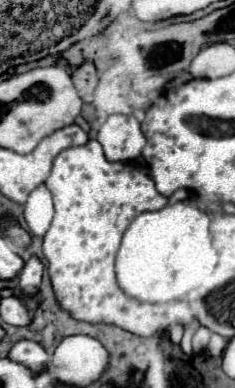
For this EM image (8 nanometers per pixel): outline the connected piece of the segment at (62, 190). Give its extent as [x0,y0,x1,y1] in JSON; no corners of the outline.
[43,139,193,337]

